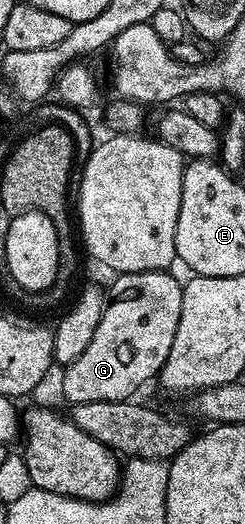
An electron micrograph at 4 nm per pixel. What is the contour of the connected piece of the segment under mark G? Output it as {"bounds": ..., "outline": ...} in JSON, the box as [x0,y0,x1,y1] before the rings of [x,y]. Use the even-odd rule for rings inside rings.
{"bounds":[63,270,183,403],"outline":[[[167,270],[153,272],[137,272],[121,274],[109,289],[107,307],[101,316],[101,324],[97,324],[97,332],[93,332],[93,340],[89,340],[89,348],[77,356],[63,373],[63,394],[68,403],[92,402],[93,400],[134,399],[135,394],[147,381],[154,379],[165,360],[169,356],[169,348],[173,348],[173,336],[177,336],[177,323],[181,320],[181,296],[183,282],[175,279]]]}

